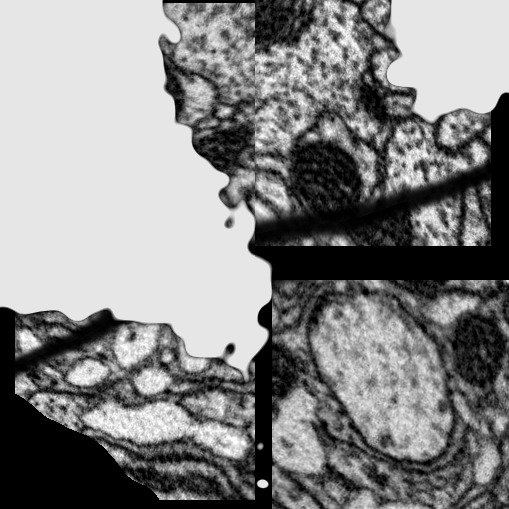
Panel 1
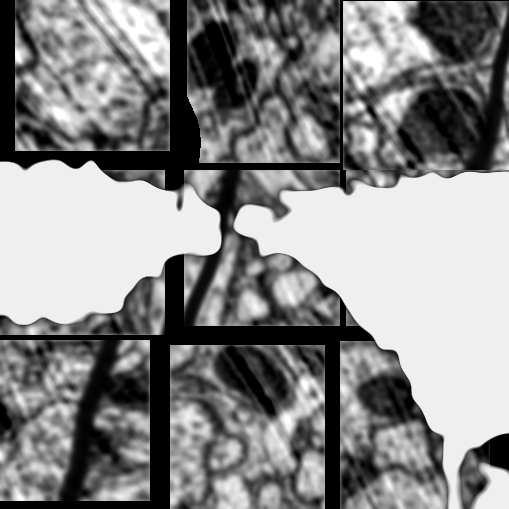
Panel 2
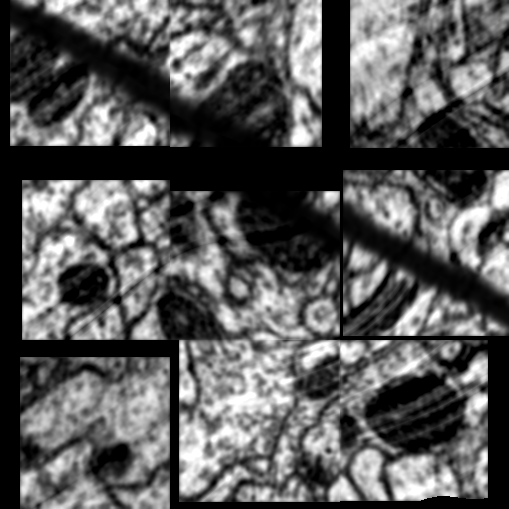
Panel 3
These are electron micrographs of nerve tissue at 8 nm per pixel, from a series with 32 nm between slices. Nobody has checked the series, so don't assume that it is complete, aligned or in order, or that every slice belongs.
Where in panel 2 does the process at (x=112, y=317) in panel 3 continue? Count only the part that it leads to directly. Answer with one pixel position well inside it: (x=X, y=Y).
(x=407, y=446)

